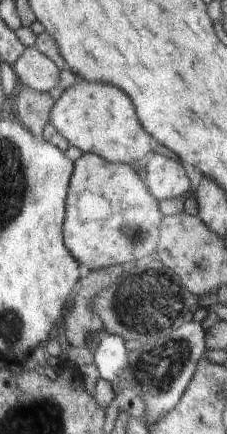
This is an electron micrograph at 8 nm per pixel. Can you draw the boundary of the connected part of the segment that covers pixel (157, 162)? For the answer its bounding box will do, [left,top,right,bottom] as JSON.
[145,153,190,200]

